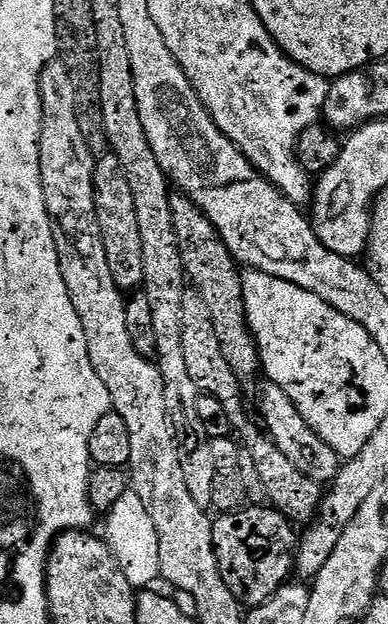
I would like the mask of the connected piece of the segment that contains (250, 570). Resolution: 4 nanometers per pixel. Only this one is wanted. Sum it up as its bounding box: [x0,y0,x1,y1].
[213,508,300,607]

